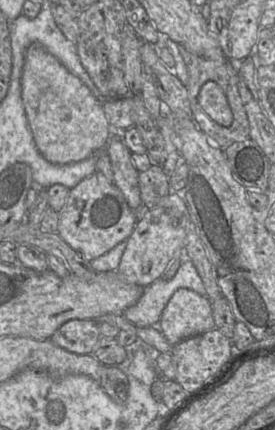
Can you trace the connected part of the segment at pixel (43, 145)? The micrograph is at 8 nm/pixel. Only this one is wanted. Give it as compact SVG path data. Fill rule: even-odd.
M38 43L31 44L26 50L21 87L35 145L48 162L58 165L78 162L106 148L110 124L102 104L79 78Z

